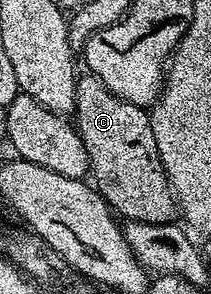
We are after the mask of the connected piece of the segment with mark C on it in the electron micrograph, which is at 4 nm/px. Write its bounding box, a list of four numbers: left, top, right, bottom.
[75,72,179,223]

